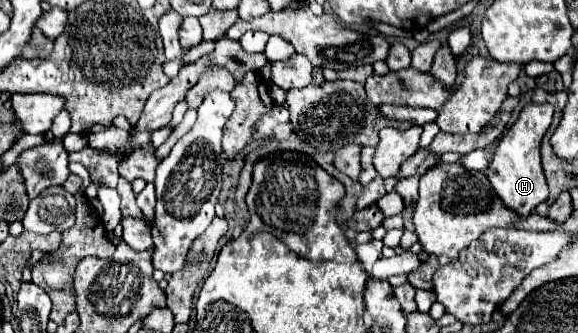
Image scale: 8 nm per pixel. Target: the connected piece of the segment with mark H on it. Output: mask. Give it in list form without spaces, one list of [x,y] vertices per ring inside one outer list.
[[[529,103],[521,111],[519,119],[501,137],[501,141],[493,153],[493,159],[489,163],[487,177],[489,177],[495,193],[519,217],[529,217],[531,211],[549,197],[549,189],[545,183],[543,169],[541,169],[539,147],[541,147],[541,139],[543,139],[545,131],[551,125],[551,119],[553,119],[553,107],[549,103],[541,103],[541,105]]]

